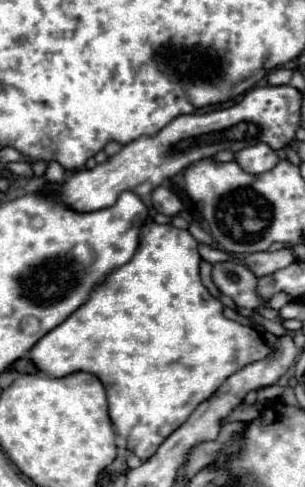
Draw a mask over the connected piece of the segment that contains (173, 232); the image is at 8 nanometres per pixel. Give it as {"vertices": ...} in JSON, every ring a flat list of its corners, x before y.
{"vertices":[[152,222,142,226,140,236,134,258,114,270,104,286,96,288,88,302,66,322,48,332,32,348,30,356,40,372,54,378,70,376,74,372,90,372,100,378,108,394,110,418,116,432,126,438,128,450,144,462,154,456,164,438,184,424,196,406,208,400,232,372,268,356,268,344,254,328,224,318,222,302,212,298,210,292,206,300,206,286,200,280,202,258,196,250,198,242,188,230]]}

